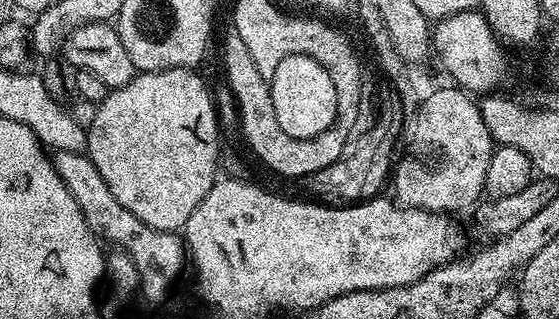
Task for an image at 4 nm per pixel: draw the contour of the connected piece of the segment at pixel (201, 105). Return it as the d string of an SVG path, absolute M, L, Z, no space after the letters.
M177 67L135 74L128 85L113 88L106 94L104 101L97 104L94 120L88 123L85 154L100 169L100 177L104 177L104 185L112 189L116 201L128 213L136 213L144 225L152 225L152 229L181 232L196 205L214 188L220 171L218 115L210 91L198 73L188 67Z

